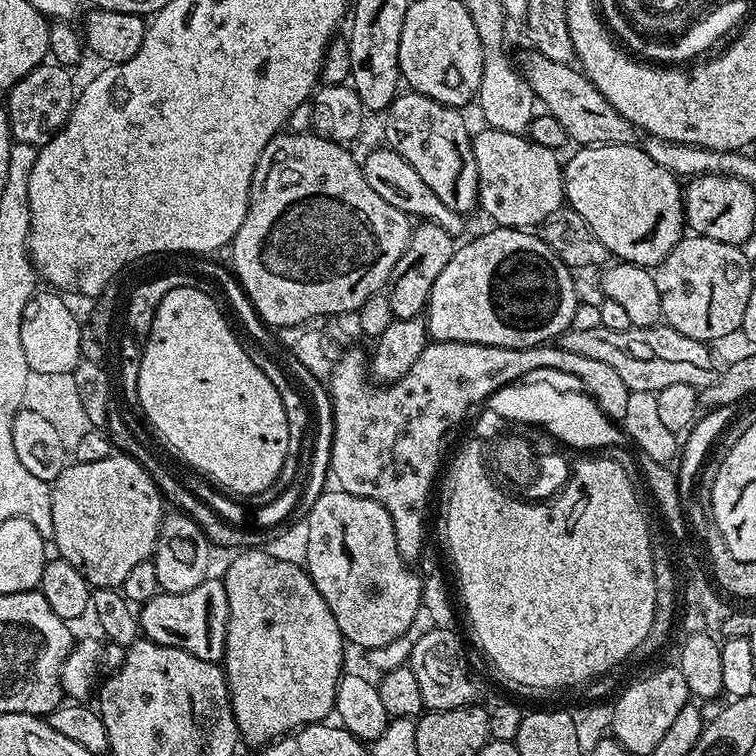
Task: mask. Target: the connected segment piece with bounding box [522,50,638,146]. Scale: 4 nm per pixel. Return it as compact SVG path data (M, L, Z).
M529 51L529 56L522 63L522 75L534 90L537 101L544 104L547 111L558 122L562 122L562 130L566 130L569 141L576 146L595 146L598 144L636 144L638 129L632 125L590 82L579 67L571 63L551 61L541 53Z

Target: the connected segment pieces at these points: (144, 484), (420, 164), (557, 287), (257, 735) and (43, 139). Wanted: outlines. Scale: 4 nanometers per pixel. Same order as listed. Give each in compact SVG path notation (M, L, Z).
M113 454L102 458L102 462L75 462L69 463L56 480L51 481L52 501L50 502L50 514L54 514L54 530L50 537L51 543L56 543L59 559L70 562L70 566L74 566L74 570L78 570L78 574L82 574L82 578L88 580L92 588L114 588L119 589L122 582L126 582L126 574L130 574L130 570L134 566L138 566L138 562L146 562L153 559L156 550L156 539L160 533L160 523L164 521L166 515L166 501L162 497L158 486L152 481L150 474L145 470L138 461L132 456L123 454Z
M397 95L386 109L384 140L387 147L402 154L402 158L406 158L406 162L418 170L422 182L426 182L430 190L434 190L434 194L438 194L438 198L450 206L450 210L461 214L477 211L480 198L478 166L472 149L473 133L468 132L465 113L425 96L407 95Z
M499 226L493 227L491 230L493 232L482 233L469 244L462 245L461 243L455 249L450 262L446 264L446 268L438 274L438 278L429 292L426 305L426 323L429 337L442 344L446 342L470 342L471 344L502 346L503 348L539 348L555 341L562 333L573 327L575 321L572 320L576 316L576 284L572 281L573 269L567 268L562 262L562 258L558 258L558 254L554 254L554 250L550 250L550 246L546 246L546 242L531 231Z
M240 550L233 556L236 557L222 573L228 603L222 667L240 740L267 746L298 728L319 724L333 715L336 688L345 671L346 641L338 630L338 622L334 622L334 614L330 614L330 606L326 606L326 598L318 594L314 582L301 565L279 561L265 550Z
M45 62L30 70L30 74L26 74L10 89L6 97L6 109L15 143L29 144L31 148L39 150L64 128L78 95L77 85L72 85L71 74L61 64Z

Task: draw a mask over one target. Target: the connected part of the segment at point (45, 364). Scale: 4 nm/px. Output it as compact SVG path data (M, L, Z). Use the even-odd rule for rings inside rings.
M56 290L37 291L22 310L22 354L26 354L29 372L38 374L66 374L76 369L80 360L82 323L70 314L63 295Z

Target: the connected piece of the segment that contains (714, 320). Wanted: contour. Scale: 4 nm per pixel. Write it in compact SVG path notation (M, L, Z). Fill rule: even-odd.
M688 234L680 239L674 250L670 250L670 254L666 254L666 258L654 269L663 323L667 327L678 330L678 334L686 334L686 338L705 342L720 340L731 332L739 333L742 326L742 313L746 310L750 290L754 287L752 264L744 251L745 249L739 244L718 242L709 236Z

